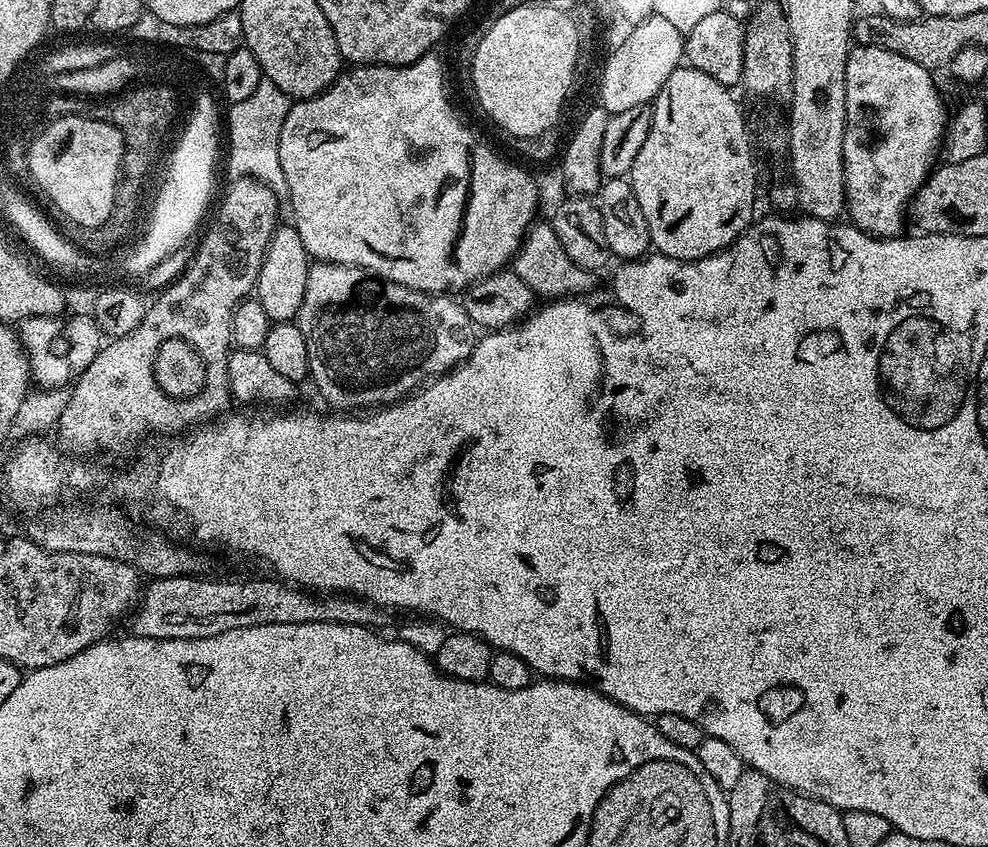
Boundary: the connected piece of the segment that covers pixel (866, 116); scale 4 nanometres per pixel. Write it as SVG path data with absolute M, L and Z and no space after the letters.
M856 44L846 58L846 130L844 131L844 141L842 142L842 150L844 151L844 198L846 201L846 216L851 223L855 224L856 227L861 228L862 231L869 232L871 236L882 236L887 238L890 236L899 236L905 231L904 220L906 224L906 217L910 212L912 197L915 196L917 190L924 185L928 175L937 167L938 157L941 155L942 145L944 143L944 134L950 119L950 112L949 109L944 109L944 100L942 97L940 97L940 92L938 89L936 89L936 80L932 76L935 75L933 75L933 73L926 66L918 66L918 62L910 62L910 58L902 58L902 54L893 54L891 50L882 50L882 46L866 46L865 44Z

